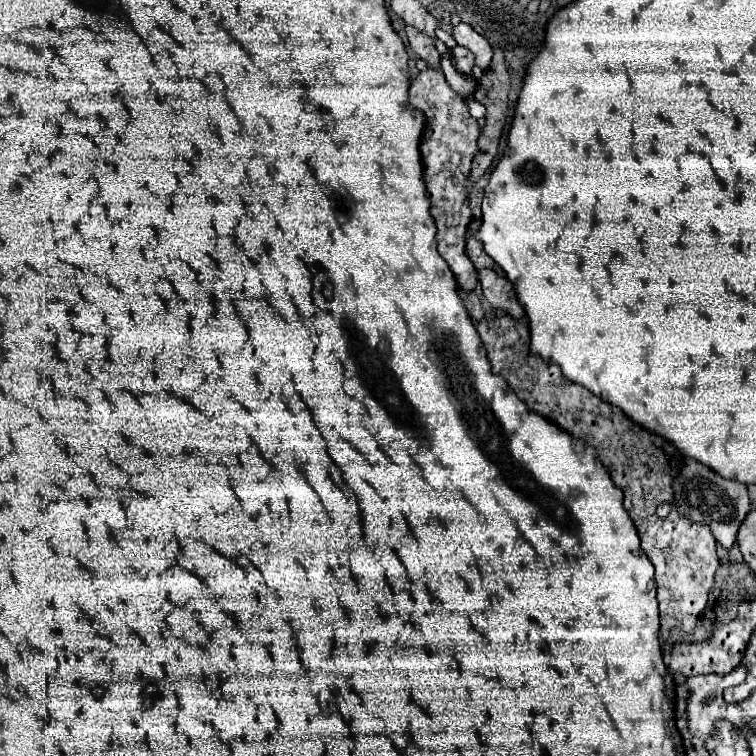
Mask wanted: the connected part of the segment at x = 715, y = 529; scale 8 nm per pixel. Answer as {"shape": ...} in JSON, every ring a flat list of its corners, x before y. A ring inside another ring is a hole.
{"shape":[[688,459,678,477,674,479,674,489,678,489,678,505,696,523,708,523,714,539,724,547,730,549,736,541,736,533,740,529,740,523,744,521,746,513,750,511,750,499,748,489,744,483,722,479,716,471,702,465,696,459]]}

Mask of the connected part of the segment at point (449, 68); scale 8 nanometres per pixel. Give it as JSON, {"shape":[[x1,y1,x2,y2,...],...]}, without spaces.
{"shape":[[450,53,442,57,442,71,450,83,450,87,462,95,462,97,472,97,472,91,474,91,474,85,468,81,466,75,462,75,454,65,452,65,452,59,450,59]]}

